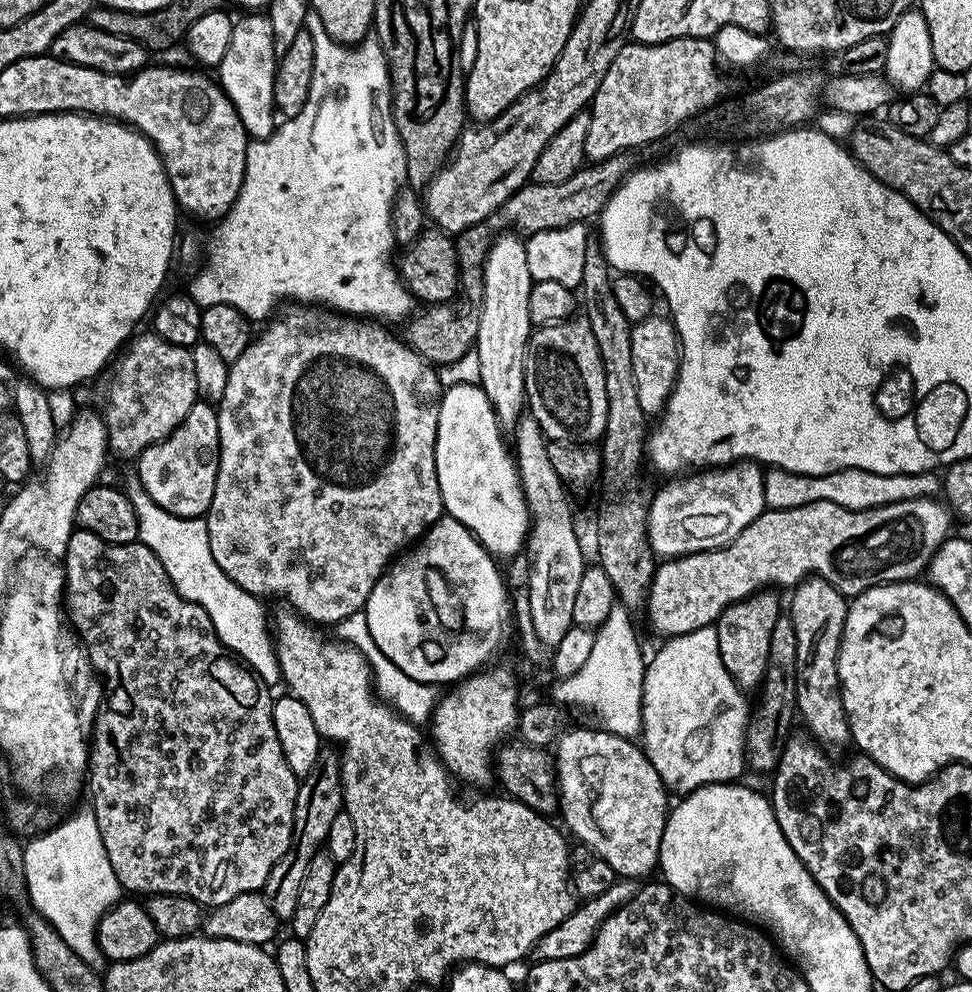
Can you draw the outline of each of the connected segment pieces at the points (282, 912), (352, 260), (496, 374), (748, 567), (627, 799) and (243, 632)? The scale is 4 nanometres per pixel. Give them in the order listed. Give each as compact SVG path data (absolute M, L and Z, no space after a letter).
M332 746L321 747L318 762L314 762L314 770L299 781L300 789L296 795L294 806L294 826L290 846L282 858L270 870L270 878L266 878L262 894L268 900L270 910L274 910L276 919L281 922L291 921L294 906L298 906L298 890L302 890L302 877L306 874L306 866L310 866L310 858L325 847L330 825L344 807L342 782L340 781L340 757Z
M314 11L308 13L306 31L314 38L314 78L310 80L310 94L306 98L306 106L302 106L302 110L298 110L296 116L287 117L276 131L270 134L270 138L249 139L242 190L232 209L215 225L216 230L208 240L208 248L206 244L204 269L193 278L192 285L186 288L187 295L191 296L201 309L215 304L234 306L242 310L242 314L253 322L264 319L267 321L273 315L272 307L279 300L317 300L328 308L337 308L340 311L337 313L340 314L359 314L361 317L375 318L380 322L400 319L403 321L413 315L414 297L404 281L398 278L398 268L393 257L392 260L388 257L392 248L397 247L392 233L392 203L396 201L396 193L400 191L406 180L406 158L392 117L392 76L388 73L388 60L384 57L384 51L380 49L379 40L375 38L365 38L355 46L331 40L324 32L322 22Z
M516 234L497 235L484 260L484 297L480 303L474 357L480 388L490 398L490 406L504 430L515 428L526 408L524 359L528 338L534 331L530 318L533 283L530 266L526 266L525 241Z
M926 496L890 502L886 506L857 512L838 506L838 502L821 500L810 502L806 506L765 510L725 548L674 556L657 563L648 591L648 624L660 638L690 634L694 630L713 627L718 617L742 598L753 596L769 586L788 590L809 576L820 576L823 580L830 581L845 598L855 598L867 588L879 584L916 580L919 572L921 575L927 569L938 546L942 546L942 542L948 539L953 531L952 524L954 525L954 517L948 505Z
M599 727L572 728L559 733L554 749L554 779L560 797L559 815L564 815L563 827L573 832L579 843L598 854L615 870L620 878L641 878L657 871L664 824L670 811L670 793L664 787L658 770L648 761L639 743L615 736Z
M132 478L126 485L128 501L134 506L134 514L138 514L138 540L154 550L158 562L166 570L170 582L190 602L202 606L206 614L210 614L210 622L229 652L235 654L247 664L261 683L267 687L281 681L280 663L276 657L276 645L273 633L270 631L270 616L264 613L259 599L251 596L242 586L238 586L214 562L214 554L210 554L210 534L207 519L195 516L182 518L170 514L170 510L162 510L150 494L140 485L139 479Z

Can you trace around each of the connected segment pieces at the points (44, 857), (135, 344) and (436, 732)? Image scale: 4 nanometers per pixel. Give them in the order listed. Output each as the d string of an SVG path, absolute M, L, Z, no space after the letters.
M84 806L81 812L72 817L61 819L59 824L40 836L33 836L23 845L26 862L27 899L37 913L49 920L62 934L62 938L88 964L101 963L100 947L96 945L96 926L101 916L122 899L122 889L118 882L118 874L114 874L114 866L110 866L110 858L106 858L106 846L102 846L102 834L98 830L96 815L91 807Z
M141 331L131 337L124 361L120 369L112 376L108 384L108 401L102 407L104 423L108 426L108 447L113 453L120 456L139 457L150 446L162 442L176 427L183 422L186 414L198 402L198 382L194 378L194 358L191 348L183 348L177 344L166 342L157 332Z
M485 667L483 670L465 676L455 686L449 687L448 692L439 697L432 712L430 727L432 726L432 740L434 751L457 781L465 780L468 784L488 784L494 780L494 753L501 744L505 743L508 731L517 727L518 692L516 696L516 680L508 668Z

